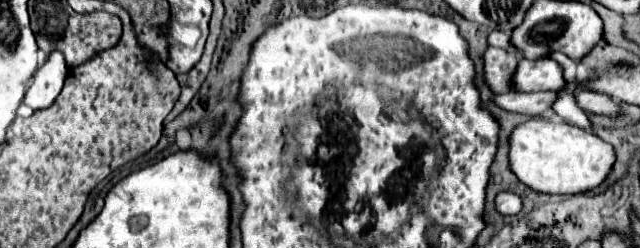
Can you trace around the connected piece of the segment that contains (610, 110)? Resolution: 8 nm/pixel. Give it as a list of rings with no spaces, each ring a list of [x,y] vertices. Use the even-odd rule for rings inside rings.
[[[577,90],[575,98],[577,98],[577,104],[587,112],[605,114],[605,116],[617,116],[619,114],[619,104],[613,98],[607,98],[605,94],[589,92],[589,90]]]

